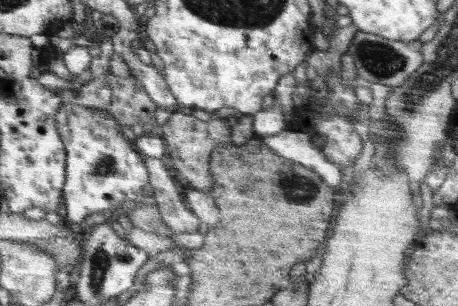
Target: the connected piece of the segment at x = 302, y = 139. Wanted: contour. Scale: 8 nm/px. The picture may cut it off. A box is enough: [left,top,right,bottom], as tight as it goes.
[260,128,341,191]

